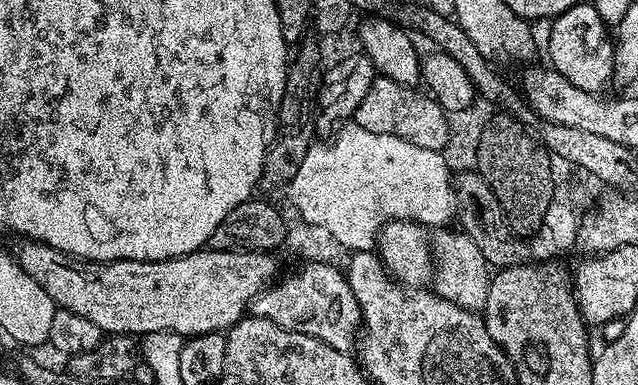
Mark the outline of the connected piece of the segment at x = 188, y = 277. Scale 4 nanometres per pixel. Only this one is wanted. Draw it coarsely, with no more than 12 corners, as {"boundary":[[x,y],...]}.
{"boundary":[[265,252],[19,265],[104,334],[223,332],[276,279]]}

